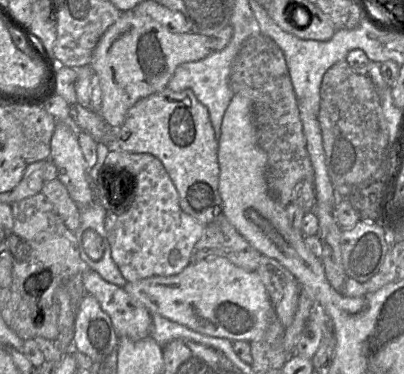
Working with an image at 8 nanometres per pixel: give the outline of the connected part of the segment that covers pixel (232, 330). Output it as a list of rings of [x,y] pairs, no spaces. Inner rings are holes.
[[[207,257],[189,263],[180,273],[172,276],[151,276],[134,282],[127,282],[124,290],[149,313],[159,314],[196,332],[231,341],[259,339],[266,331],[273,317],[273,305],[260,276],[256,271],[246,271],[225,257]]]

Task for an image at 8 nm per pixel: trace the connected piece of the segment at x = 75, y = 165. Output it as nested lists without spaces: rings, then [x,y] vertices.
[[[57,122],[54,133],[51,138],[51,151],[49,160],[51,160],[57,167],[58,170],[57,178],[66,186],[70,197],[78,205],[81,213],[81,208],[90,206],[94,202],[95,197],[88,180],[87,163],[85,161],[84,155],[77,140],[77,133],[79,131],[81,130],[79,130],[78,127],[75,126],[74,122],[73,124],[65,124],[62,122]]]

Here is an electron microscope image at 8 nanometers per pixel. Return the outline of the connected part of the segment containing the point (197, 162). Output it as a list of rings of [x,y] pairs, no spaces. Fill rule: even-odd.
[[[165,88],[136,102],[128,110],[123,125],[117,130],[117,144],[122,151],[148,153],[159,159],[177,189],[181,209],[199,223],[206,226],[222,213],[222,201],[218,192],[218,141],[215,139],[206,107],[191,90],[173,92]]]

